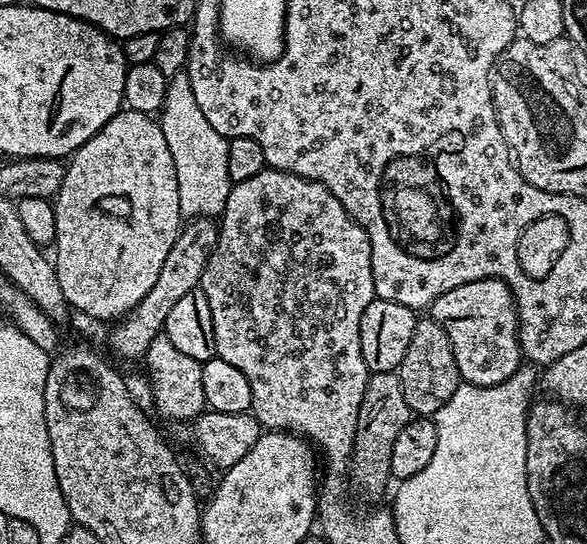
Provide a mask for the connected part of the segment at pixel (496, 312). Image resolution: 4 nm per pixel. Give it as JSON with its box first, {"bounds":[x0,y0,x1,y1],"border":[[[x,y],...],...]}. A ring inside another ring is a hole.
{"bounds":[428,278,523,386],"border":[[[499,278],[460,284],[460,288],[444,292],[428,307],[428,314],[447,333],[463,383],[472,386],[500,384],[523,365],[518,306],[509,286]]]}

